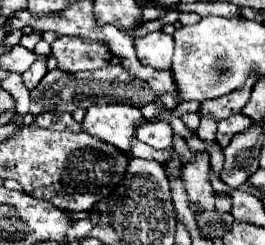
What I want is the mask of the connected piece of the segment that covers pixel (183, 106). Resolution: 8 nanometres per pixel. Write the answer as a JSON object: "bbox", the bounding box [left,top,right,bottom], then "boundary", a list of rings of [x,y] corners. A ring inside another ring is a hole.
{"bbox":[171,102,200,117],"boundary":[[[183,102],[179,104],[177,108],[171,110],[171,113],[177,117],[182,117],[184,114],[187,113],[198,114],[200,112],[200,106],[200,102]]]}

